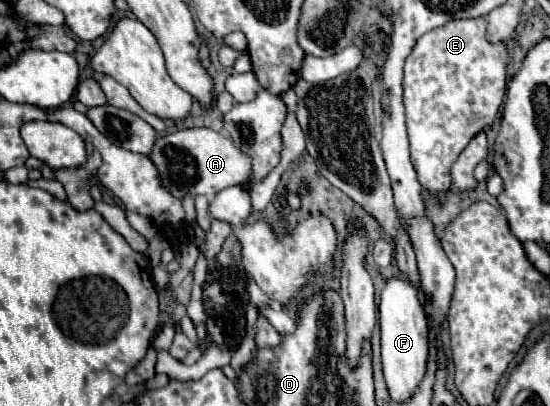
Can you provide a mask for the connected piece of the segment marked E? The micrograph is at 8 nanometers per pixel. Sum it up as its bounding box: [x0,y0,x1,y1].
[403,18,507,194]

